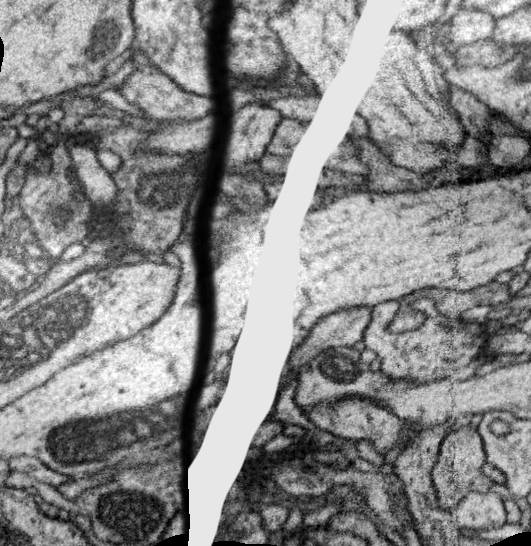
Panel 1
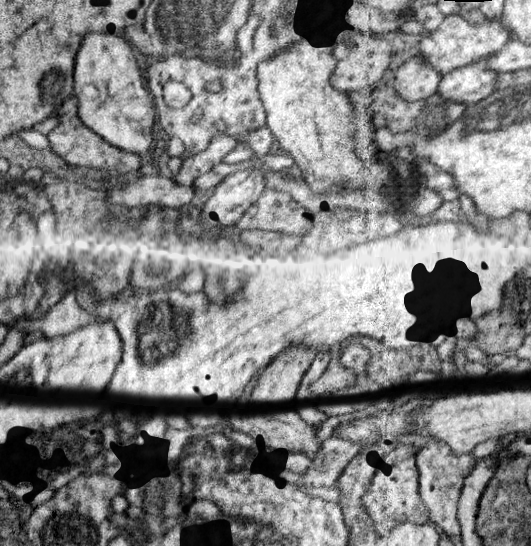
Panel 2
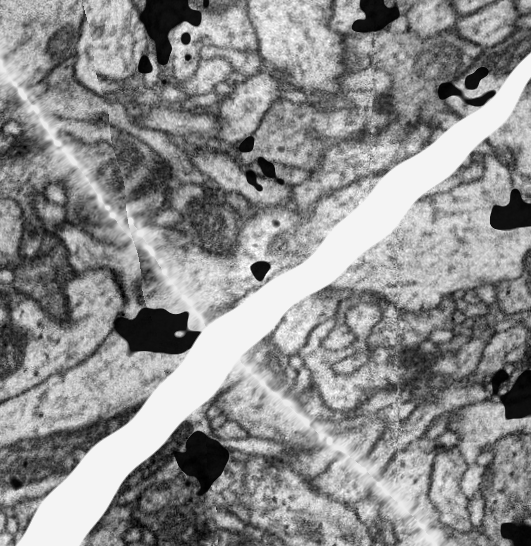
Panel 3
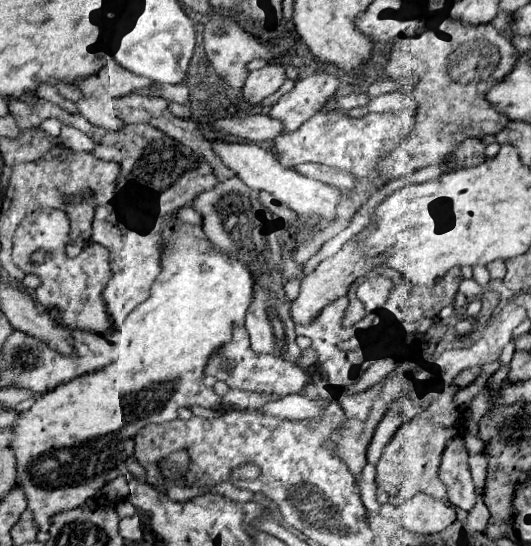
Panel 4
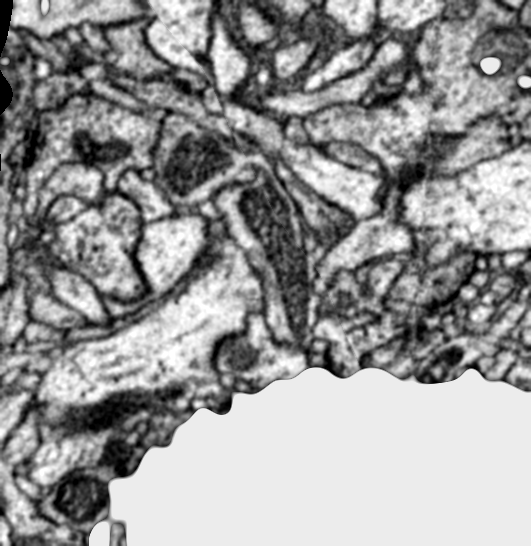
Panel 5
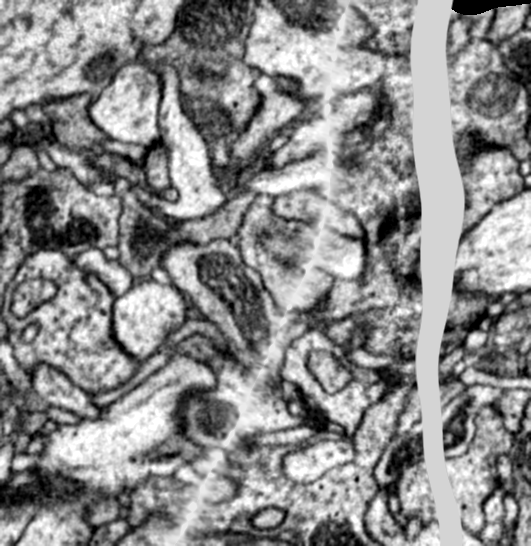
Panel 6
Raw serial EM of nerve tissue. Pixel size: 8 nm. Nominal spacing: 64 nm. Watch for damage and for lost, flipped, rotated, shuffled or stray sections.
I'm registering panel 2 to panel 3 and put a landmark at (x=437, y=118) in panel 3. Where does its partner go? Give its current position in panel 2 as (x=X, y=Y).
(x=433, y=176)

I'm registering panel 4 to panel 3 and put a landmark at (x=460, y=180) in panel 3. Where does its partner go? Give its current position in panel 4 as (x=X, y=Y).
(x=473, y=161)

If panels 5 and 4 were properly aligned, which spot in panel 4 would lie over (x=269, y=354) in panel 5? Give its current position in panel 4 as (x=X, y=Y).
(x=249, y=355)

